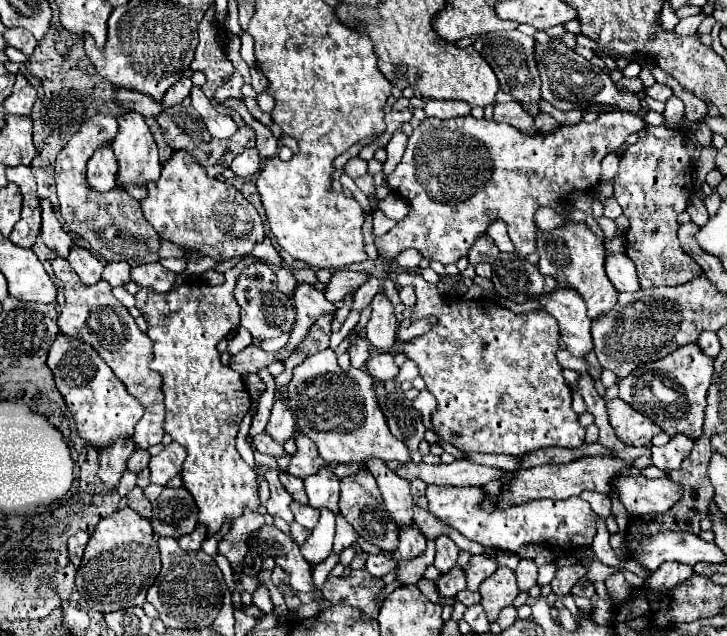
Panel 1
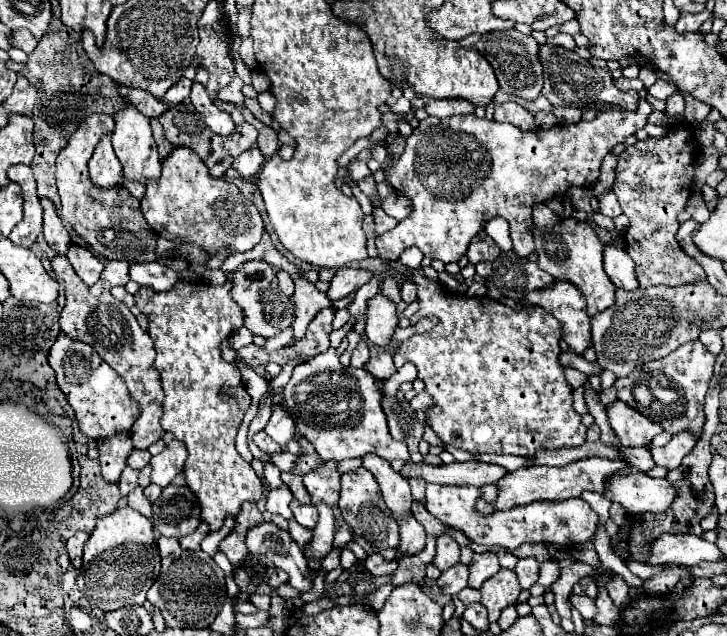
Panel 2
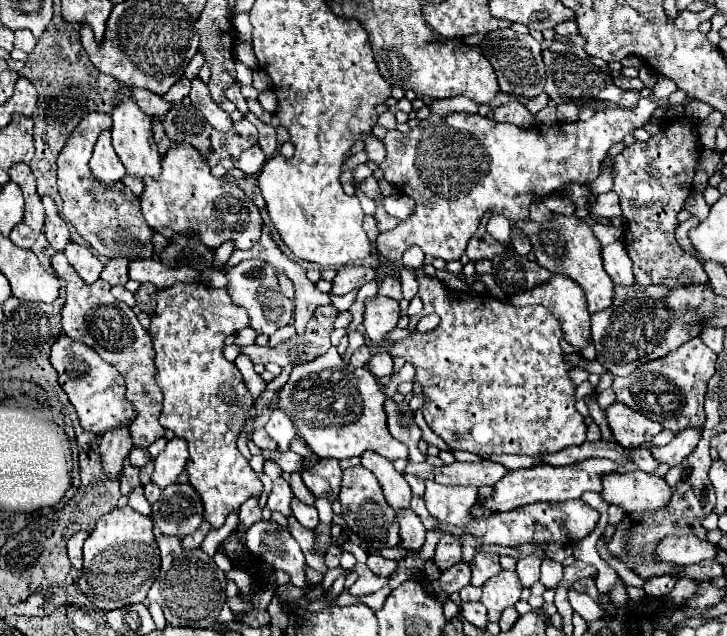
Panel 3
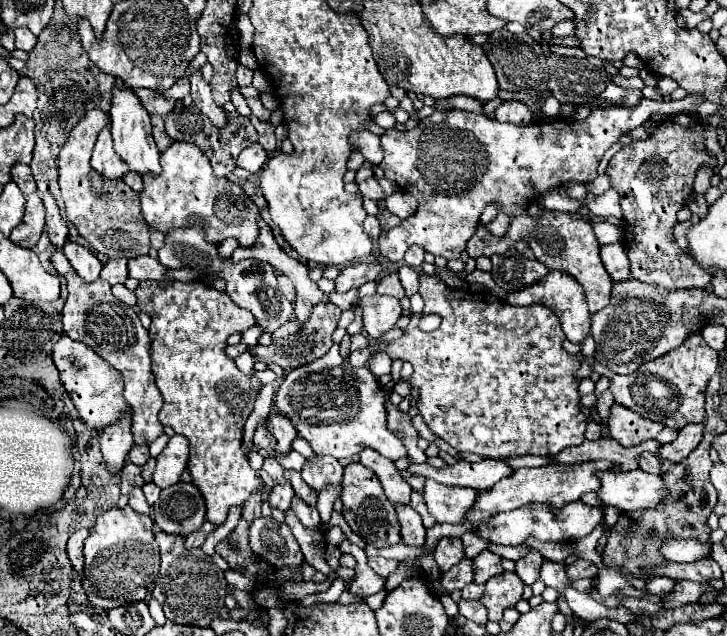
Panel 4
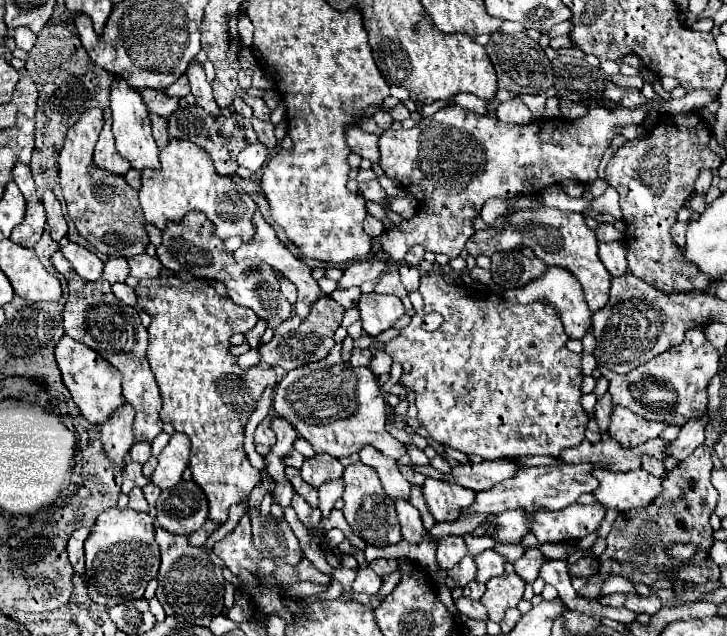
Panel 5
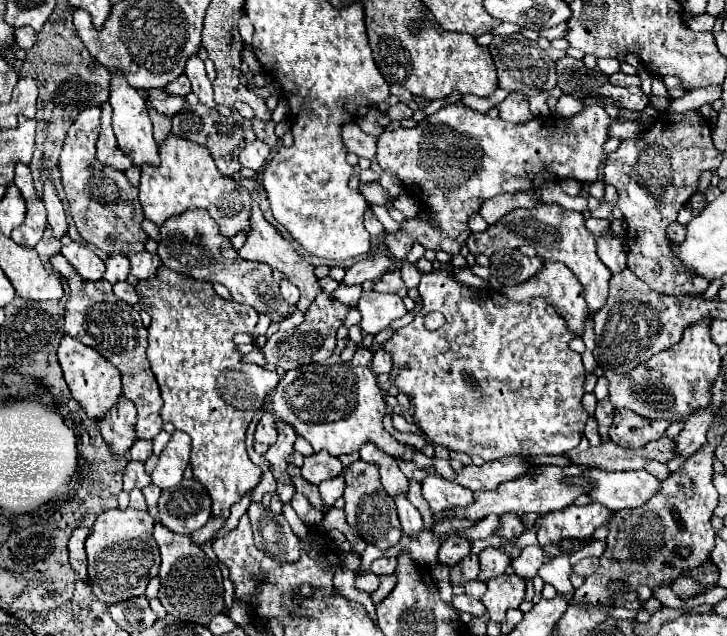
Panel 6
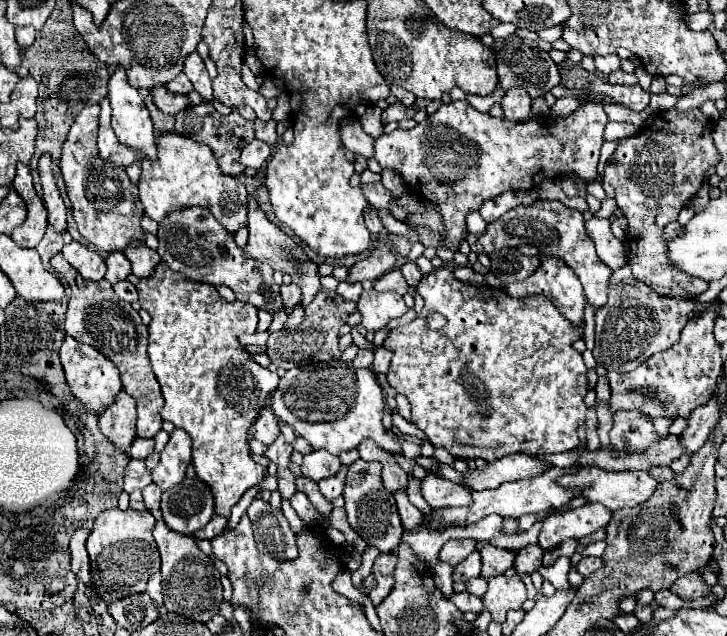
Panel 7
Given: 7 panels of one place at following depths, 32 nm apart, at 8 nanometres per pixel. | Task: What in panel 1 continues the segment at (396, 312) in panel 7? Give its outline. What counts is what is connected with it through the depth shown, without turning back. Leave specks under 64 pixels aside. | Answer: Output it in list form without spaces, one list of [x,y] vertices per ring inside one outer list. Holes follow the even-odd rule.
[[[380,292],[372,300],[372,318],[366,324],[366,338],[380,352],[388,352],[396,342],[396,316],[392,302]]]

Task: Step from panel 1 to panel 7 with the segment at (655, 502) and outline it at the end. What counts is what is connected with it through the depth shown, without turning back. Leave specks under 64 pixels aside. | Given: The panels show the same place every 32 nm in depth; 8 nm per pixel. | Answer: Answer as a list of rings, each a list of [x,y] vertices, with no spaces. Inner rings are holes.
[[[580,466],[576,474],[564,474],[558,478],[558,482],[566,488],[582,488],[582,496],[588,498],[588,502],[600,502],[608,510],[620,510],[620,508],[632,508],[640,502],[646,502],[652,492],[658,486],[658,480],[652,478],[648,472],[608,472],[596,466]]]

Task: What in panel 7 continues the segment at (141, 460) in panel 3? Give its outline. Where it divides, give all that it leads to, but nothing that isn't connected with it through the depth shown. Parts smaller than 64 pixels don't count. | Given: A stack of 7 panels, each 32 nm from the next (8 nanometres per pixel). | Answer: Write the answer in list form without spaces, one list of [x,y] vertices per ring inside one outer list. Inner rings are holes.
[[[136,438],[130,446],[130,458],[138,458],[138,460],[146,460],[152,452],[154,452],[154,440],[144,440],[144,438]]]

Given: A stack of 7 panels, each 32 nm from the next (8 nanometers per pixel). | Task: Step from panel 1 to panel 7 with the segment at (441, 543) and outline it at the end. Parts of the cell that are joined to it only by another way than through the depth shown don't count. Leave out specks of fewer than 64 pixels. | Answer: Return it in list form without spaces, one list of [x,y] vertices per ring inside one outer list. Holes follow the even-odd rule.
[[[470,538],[468,540],[448,540],[440,550],[440,560],[450,566],[456,566],[474,550],[476,550],[476,540],[470,540]]]

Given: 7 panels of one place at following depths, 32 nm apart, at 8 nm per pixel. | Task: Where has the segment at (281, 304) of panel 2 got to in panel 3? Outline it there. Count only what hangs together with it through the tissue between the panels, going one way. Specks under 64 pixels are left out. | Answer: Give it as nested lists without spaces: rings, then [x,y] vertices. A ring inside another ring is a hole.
[[[238,264],[232,270],[224,270],[228,278],[228,294],[234,300],[236,306],[242,306],[248,316],[250,316],[250,328],[256,334],[272,336],[278,328],[292,324],[292,314],[294,314],[294,302],[284,298],[278,290],[278,280],[276,272],[268,264]]]

